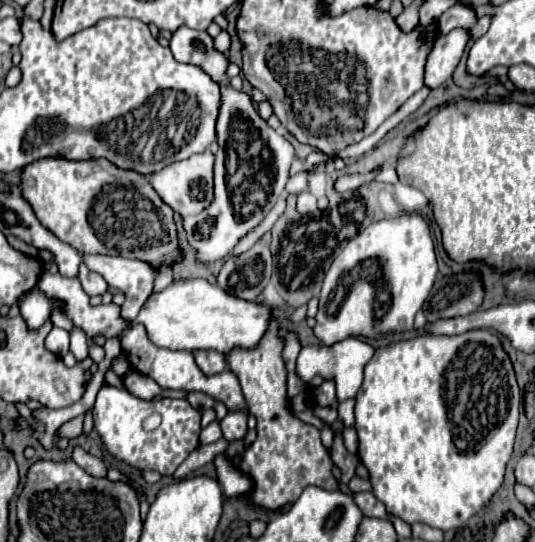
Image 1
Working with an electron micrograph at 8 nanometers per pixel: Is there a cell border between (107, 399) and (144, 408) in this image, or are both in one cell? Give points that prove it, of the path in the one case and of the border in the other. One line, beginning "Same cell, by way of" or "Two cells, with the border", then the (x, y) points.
Same cell, by way of (126, 402)

